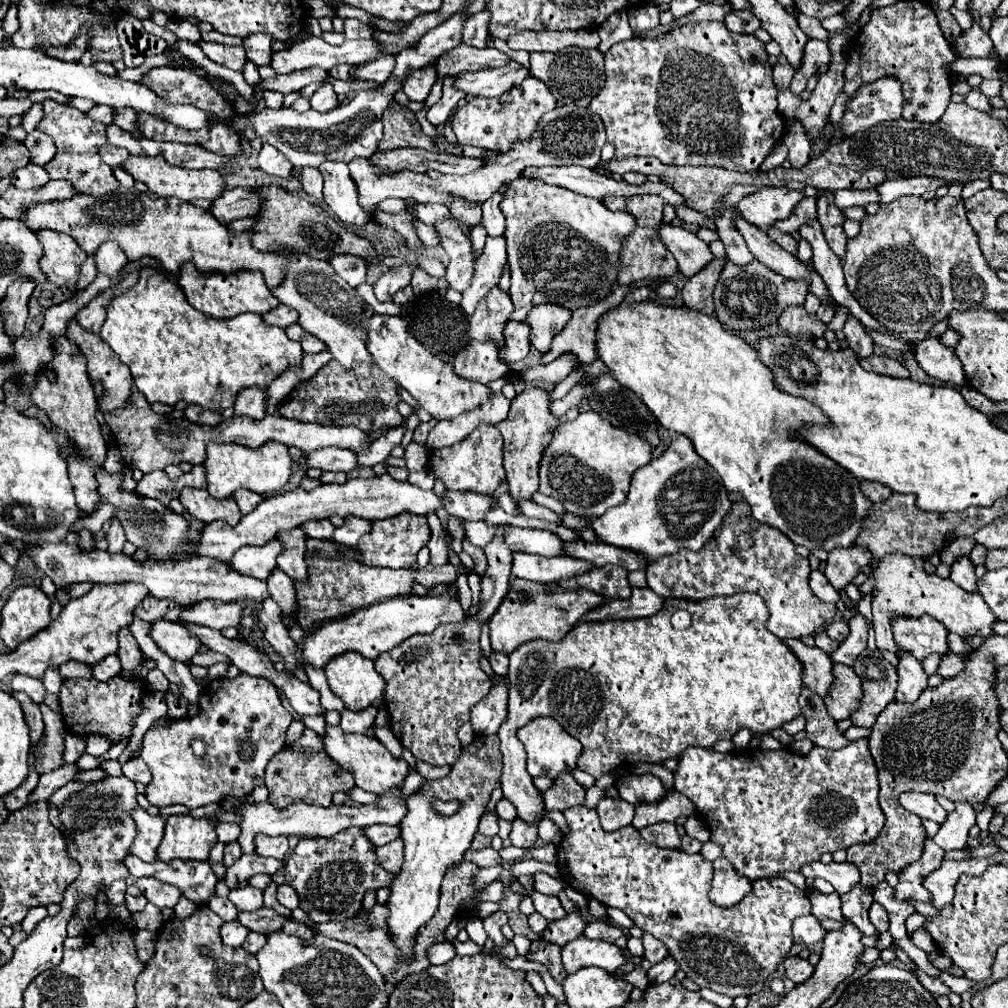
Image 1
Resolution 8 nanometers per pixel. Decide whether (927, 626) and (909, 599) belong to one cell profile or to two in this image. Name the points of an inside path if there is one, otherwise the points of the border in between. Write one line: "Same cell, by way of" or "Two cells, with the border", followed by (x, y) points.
Two cells, with the border (900, 650), (891, 628), (891, 618), (894, 615), (900, 614), (912, 617), (929, 615), (940, 621), (949, 632)

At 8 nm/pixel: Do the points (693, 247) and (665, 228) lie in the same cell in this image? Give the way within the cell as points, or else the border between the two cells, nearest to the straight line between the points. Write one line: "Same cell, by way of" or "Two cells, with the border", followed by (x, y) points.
Same cell, by way of (679, 239)

